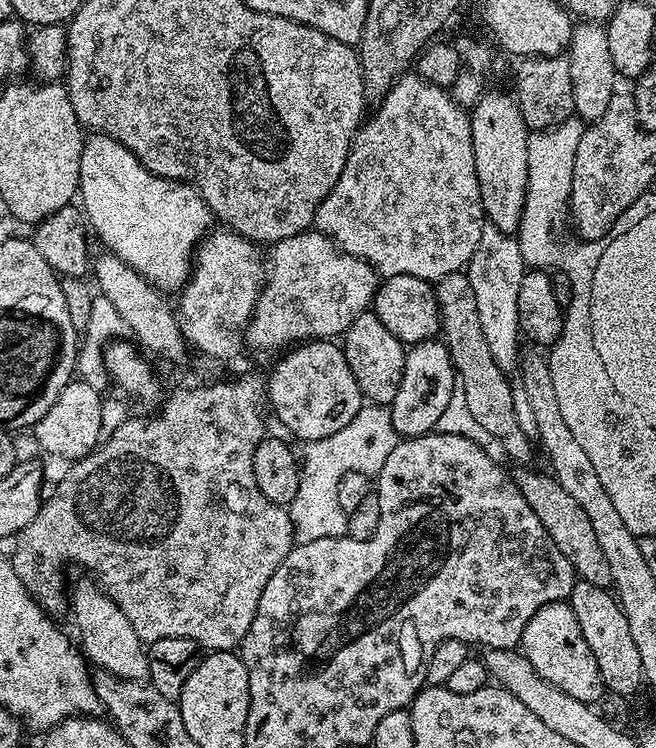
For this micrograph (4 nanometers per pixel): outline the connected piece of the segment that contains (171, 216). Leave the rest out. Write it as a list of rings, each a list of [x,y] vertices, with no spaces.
[[[92,134],[85,139],[80,163],[78,200],[87,227],[94,233],[95,239],[97,236],[109,253],[128,263],[142,278],[164,294],[171,294],[172,291],[175,293],[187,284],[188,277],[192,274],[194,253],[214,224],[211,210],[191,184],[182,180],[163,180],[154,175],[112,136]]]

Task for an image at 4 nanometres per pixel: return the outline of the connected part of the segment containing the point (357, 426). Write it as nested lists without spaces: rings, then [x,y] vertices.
[[[369,403],[361,406],[358,414],[350,418],[347,426],[330,434],[330,438],[318,438],[303,445],[302,471],[298,482],[298,494],[294,494],[290,511],[292,513],[292,534],[296,544],[314,542],[318,538],[338,538],[348,535],[348,512],[346,504],[340,501],[340,483],[344,476],[357,472],[360,476],[379,477],[382,465],[390,450],[398,442],[392,413],[387,407]]]

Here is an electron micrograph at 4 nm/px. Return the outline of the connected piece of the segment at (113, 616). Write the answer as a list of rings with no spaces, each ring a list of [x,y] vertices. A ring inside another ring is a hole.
[[[91,579],[80,580],[70,592],[70,612],[76,615],[76,628],[80,631],[79,647],[85,657],[99,671],[109,672],[127,680],[148,680],[148,649],[145,641],[138,638],[130,618]]]

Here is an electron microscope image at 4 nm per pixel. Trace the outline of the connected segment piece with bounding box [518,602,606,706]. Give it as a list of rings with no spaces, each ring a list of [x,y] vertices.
[[[567,602],[542,606],[542,610],[526,622],[518,648],[541,678],[570,697],[592,706],[595,700],[606,696],[598,662],[594,662],[594,654],[590,654],[590,646],[586,646],[586,638],[582,638],[582,626],[578,626],[578,618],[574,618],[574,610]]]

